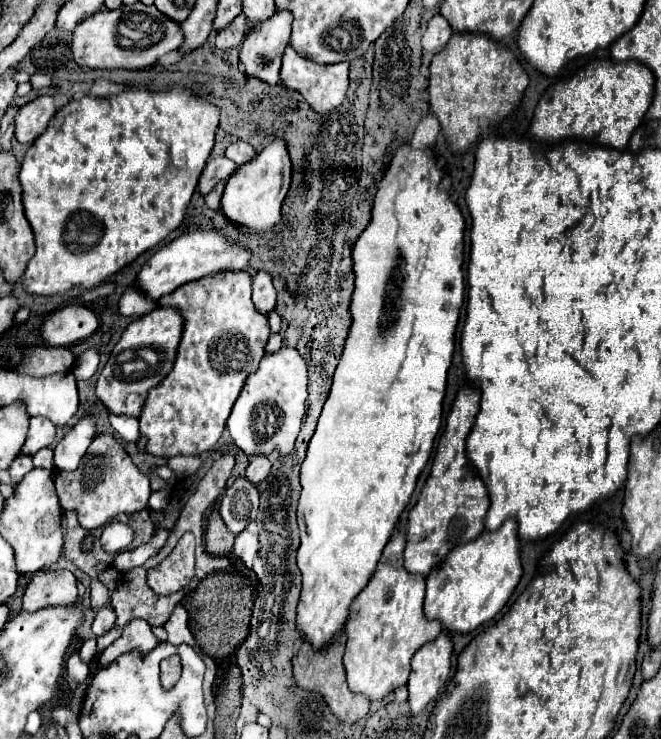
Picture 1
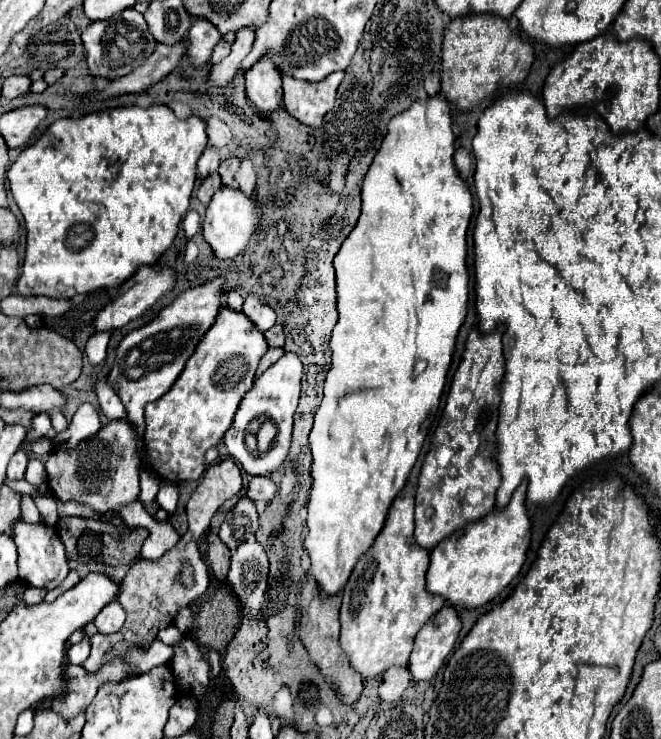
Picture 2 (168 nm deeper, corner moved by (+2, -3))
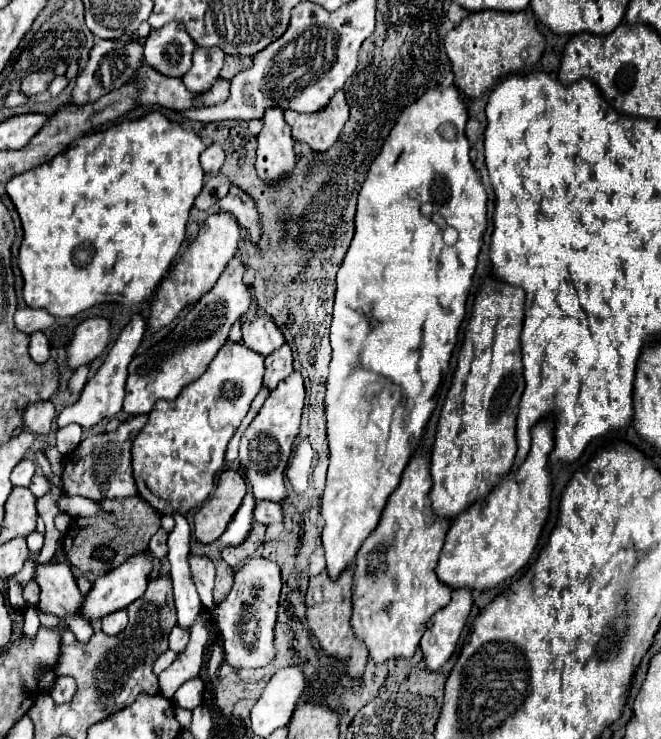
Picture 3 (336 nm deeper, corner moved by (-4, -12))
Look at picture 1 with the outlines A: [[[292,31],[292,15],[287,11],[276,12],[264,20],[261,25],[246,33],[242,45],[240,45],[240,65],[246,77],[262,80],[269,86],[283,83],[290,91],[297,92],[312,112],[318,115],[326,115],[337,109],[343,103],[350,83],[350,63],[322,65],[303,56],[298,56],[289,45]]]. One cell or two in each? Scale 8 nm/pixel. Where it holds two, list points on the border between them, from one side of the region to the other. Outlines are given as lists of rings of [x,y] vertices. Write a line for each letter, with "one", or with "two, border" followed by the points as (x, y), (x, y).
A: two, border (288, 44), (283, 50), (281, 57), (279, 68), (280, 82)

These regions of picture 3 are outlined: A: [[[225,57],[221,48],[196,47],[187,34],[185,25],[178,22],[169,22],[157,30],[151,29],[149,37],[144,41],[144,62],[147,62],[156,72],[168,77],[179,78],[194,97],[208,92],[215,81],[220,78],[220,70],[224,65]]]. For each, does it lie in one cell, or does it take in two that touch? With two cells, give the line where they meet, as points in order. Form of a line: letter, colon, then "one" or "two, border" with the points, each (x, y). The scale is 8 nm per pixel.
A: two, border (196, 47), (191, 54), (190, 67), (180, 79)

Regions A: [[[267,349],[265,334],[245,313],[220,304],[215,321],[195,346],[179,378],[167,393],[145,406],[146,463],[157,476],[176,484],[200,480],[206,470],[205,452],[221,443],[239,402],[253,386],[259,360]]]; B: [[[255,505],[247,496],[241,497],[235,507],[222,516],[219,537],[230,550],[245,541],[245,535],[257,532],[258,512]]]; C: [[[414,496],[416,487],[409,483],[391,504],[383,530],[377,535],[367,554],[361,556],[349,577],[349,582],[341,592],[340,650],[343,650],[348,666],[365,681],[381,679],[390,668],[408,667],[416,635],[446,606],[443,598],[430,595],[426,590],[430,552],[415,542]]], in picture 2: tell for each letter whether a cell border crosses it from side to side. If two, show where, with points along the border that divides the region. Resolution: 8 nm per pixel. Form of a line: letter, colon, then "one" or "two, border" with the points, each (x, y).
A: one
B: one
C: one

